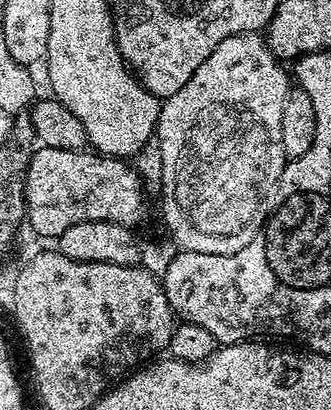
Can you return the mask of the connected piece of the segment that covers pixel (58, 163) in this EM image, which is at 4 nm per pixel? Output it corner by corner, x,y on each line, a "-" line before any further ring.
38,147
29,161
24,182
26,223
43,238
55,240
67,228
87,222
113,222
134,227
143,216
142,180
124,159
91,150

